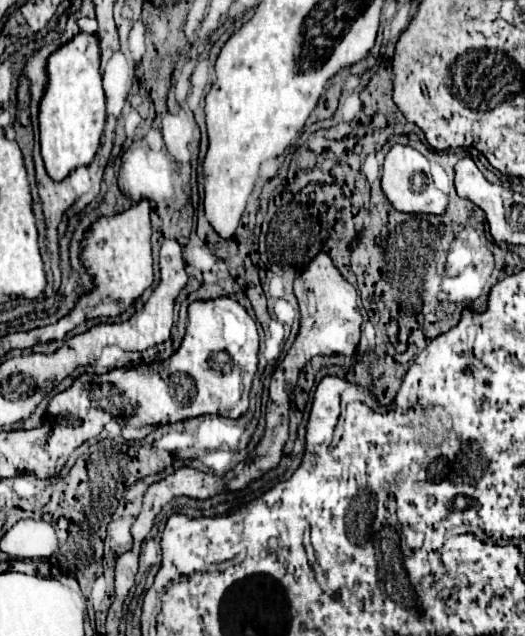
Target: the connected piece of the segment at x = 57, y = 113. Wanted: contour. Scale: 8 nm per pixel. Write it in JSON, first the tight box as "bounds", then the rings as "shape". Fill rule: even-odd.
{"bounds":[39,32,105,180],"shape":[[[79,32],[71,42],[51,54],[47,62],[47,88],[39,106],[41,156],[53,180],[67,178],[75,168],[89,166],[99,150],[105,128],[105,92],[101,86],[101,48],[93,34]]]}

